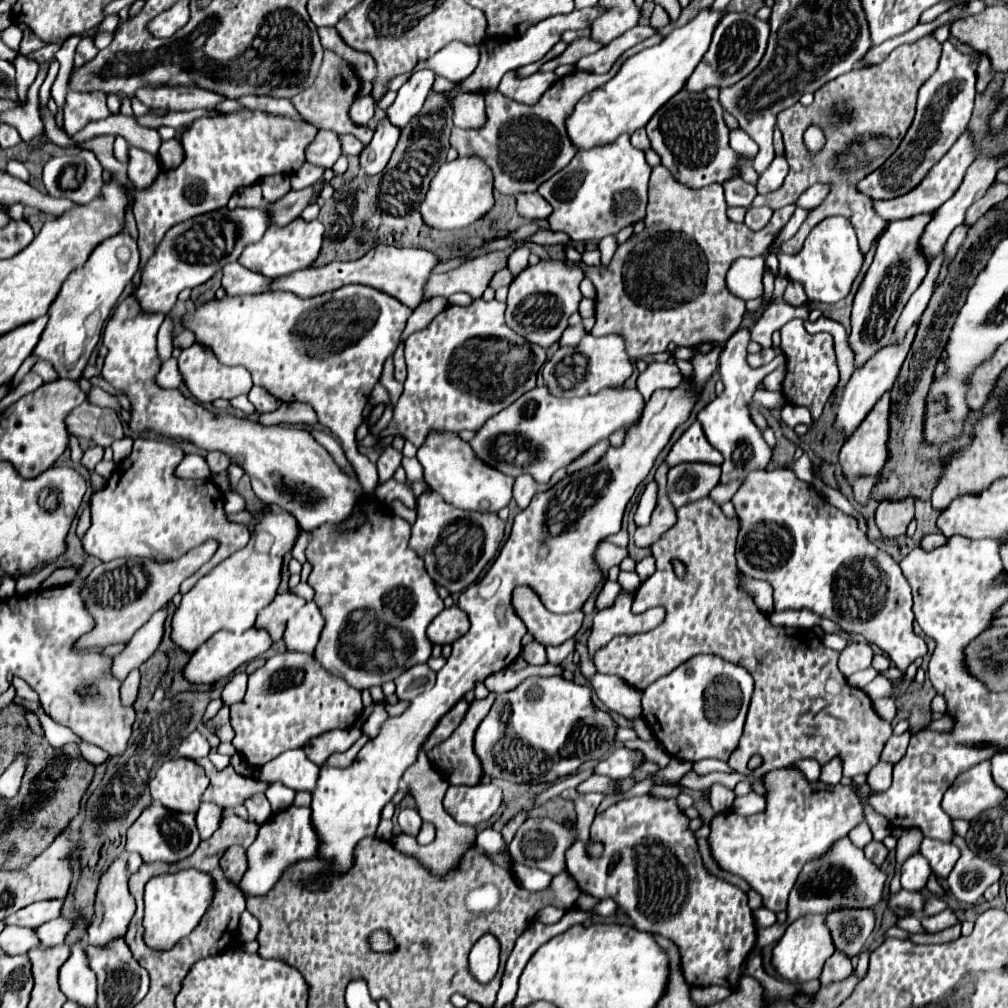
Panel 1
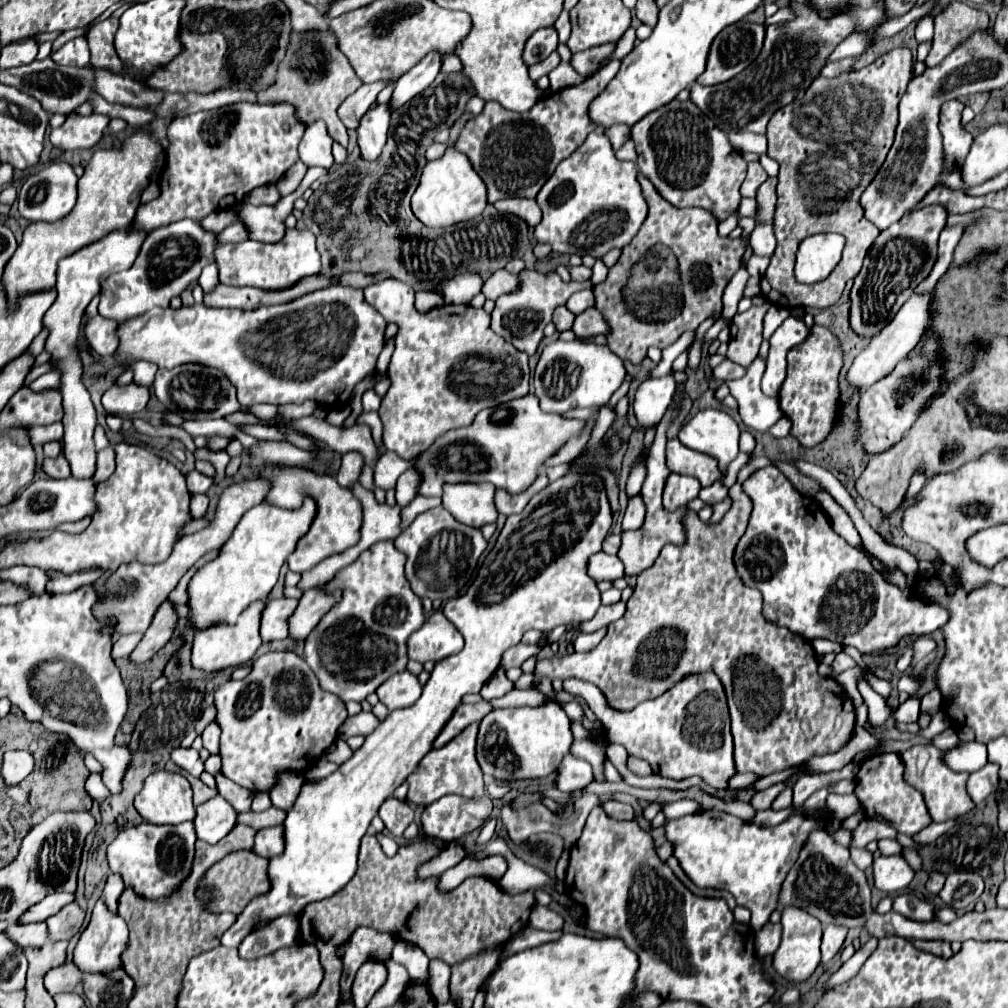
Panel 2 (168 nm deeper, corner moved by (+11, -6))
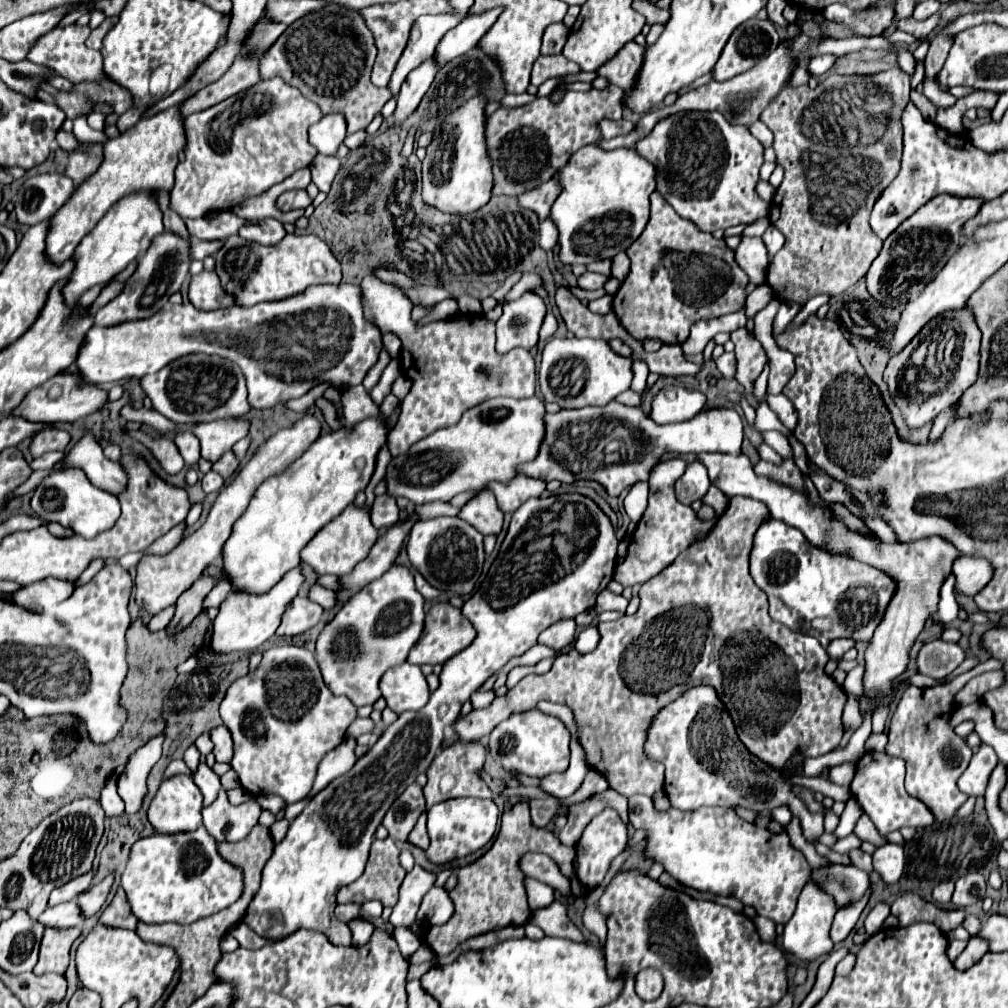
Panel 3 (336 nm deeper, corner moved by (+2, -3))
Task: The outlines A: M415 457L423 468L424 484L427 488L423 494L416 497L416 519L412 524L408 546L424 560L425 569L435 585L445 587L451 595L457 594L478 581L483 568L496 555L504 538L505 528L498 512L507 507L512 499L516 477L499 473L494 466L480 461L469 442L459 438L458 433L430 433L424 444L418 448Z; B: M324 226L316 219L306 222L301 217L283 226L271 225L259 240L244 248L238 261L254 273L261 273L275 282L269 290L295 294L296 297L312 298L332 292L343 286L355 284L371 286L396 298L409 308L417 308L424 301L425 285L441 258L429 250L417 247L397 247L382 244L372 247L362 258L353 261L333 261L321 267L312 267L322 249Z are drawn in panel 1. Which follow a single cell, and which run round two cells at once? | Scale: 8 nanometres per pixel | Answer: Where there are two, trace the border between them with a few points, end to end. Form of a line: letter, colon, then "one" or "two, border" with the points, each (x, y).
A: two, border (427, 488), (432, 488), (446, 501), (456, 507), (497, 513)
B: two, border (311, 267), (298, 269), (275, 279)

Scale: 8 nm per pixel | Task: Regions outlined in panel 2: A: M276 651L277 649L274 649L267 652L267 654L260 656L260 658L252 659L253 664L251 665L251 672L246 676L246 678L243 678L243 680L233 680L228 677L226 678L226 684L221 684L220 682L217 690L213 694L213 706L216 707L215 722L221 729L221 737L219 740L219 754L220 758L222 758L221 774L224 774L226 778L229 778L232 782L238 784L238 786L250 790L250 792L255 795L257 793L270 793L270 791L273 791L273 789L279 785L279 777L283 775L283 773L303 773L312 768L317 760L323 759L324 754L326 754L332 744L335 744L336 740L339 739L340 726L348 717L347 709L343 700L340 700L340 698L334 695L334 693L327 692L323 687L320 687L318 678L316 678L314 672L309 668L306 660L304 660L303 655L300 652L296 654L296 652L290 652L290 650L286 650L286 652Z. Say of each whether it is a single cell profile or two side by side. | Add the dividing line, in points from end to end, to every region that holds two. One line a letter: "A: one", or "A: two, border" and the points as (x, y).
A: one

